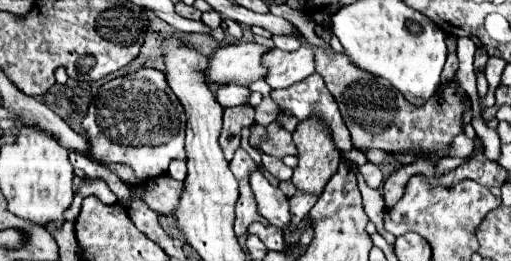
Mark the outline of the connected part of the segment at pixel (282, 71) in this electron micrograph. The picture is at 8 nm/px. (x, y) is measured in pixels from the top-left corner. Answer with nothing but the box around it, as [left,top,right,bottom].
[263,47,315,89]

